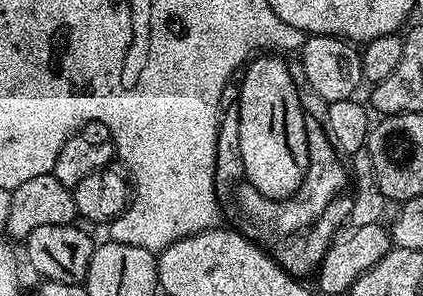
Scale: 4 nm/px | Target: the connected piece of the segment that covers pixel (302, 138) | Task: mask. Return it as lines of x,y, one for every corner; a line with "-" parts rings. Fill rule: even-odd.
261,59
258,63
250,62
240,79
241,96
236,96
235,102
239,109
239,149
243,157
244,178
263,197
275,200
285,199
297,193
304,181
305,170
308,169
306,112
301,108
295,81
292,80
286,64
282,61
280,63
277,59

